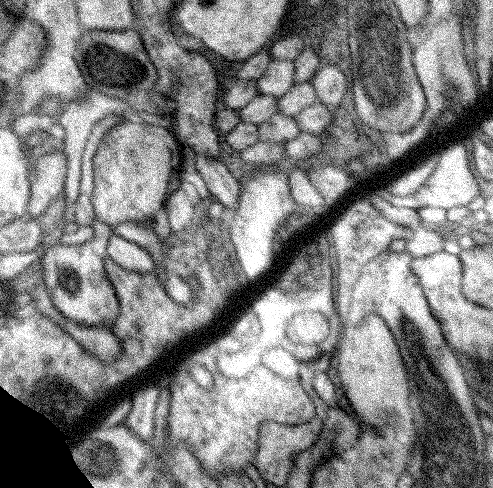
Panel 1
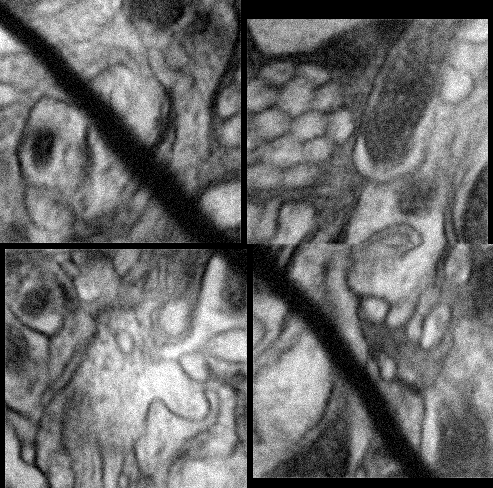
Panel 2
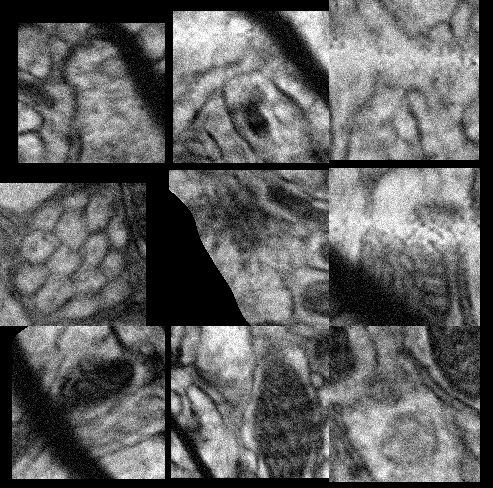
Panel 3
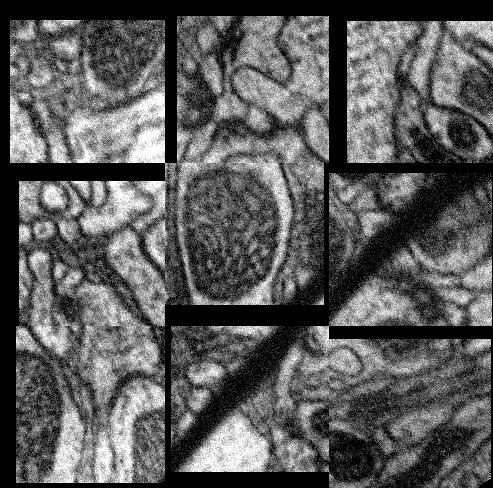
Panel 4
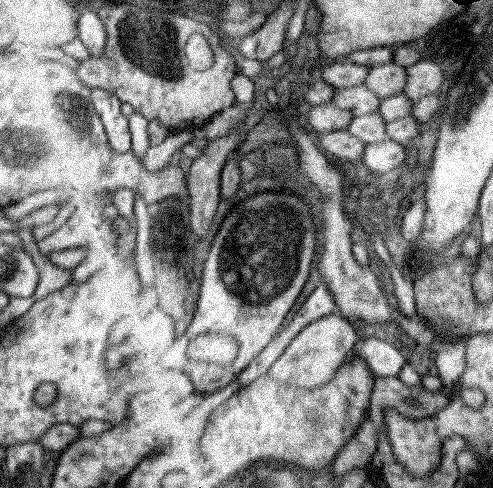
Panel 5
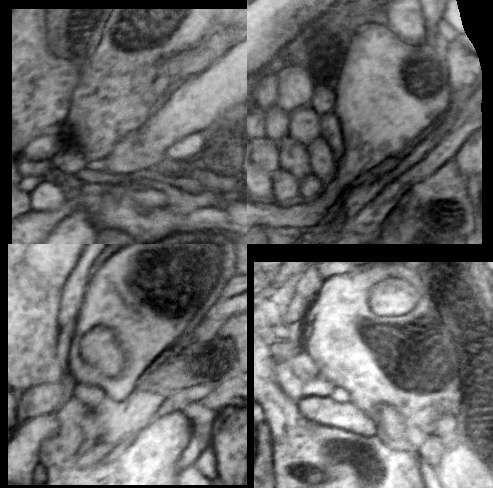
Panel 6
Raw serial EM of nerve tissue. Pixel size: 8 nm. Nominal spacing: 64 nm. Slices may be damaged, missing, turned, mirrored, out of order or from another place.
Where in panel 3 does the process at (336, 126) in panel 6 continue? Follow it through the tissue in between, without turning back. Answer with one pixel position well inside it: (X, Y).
(45, 219)

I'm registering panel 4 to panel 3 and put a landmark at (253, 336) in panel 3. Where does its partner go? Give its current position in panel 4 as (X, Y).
(130, 132)

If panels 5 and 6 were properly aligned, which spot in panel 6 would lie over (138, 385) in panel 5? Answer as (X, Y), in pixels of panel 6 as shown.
(75, 436)

